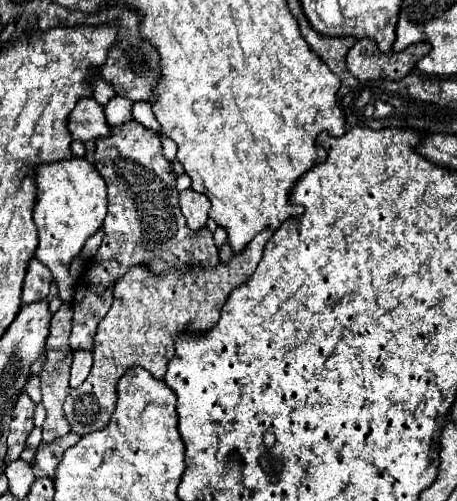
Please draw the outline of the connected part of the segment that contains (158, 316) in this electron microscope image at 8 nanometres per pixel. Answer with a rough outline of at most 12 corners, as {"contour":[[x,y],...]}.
{"contour":[[272,232],[230,264],[114,286],[94,364],[64,412],[84,436],[108,426],[134,366],[162,380],[182,330],[204,334],[256,270]]}

